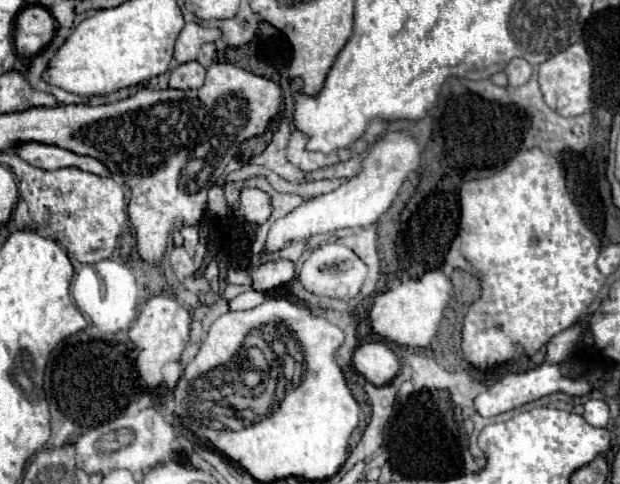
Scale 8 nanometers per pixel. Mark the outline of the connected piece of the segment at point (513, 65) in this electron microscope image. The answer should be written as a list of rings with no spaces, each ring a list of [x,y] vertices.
[[[512,59],[506,65],[506,75],[508,75],[508,85],[510,87],[524,85],[532,77],[532,73],[534,73],[534,67],[524,59]]]

